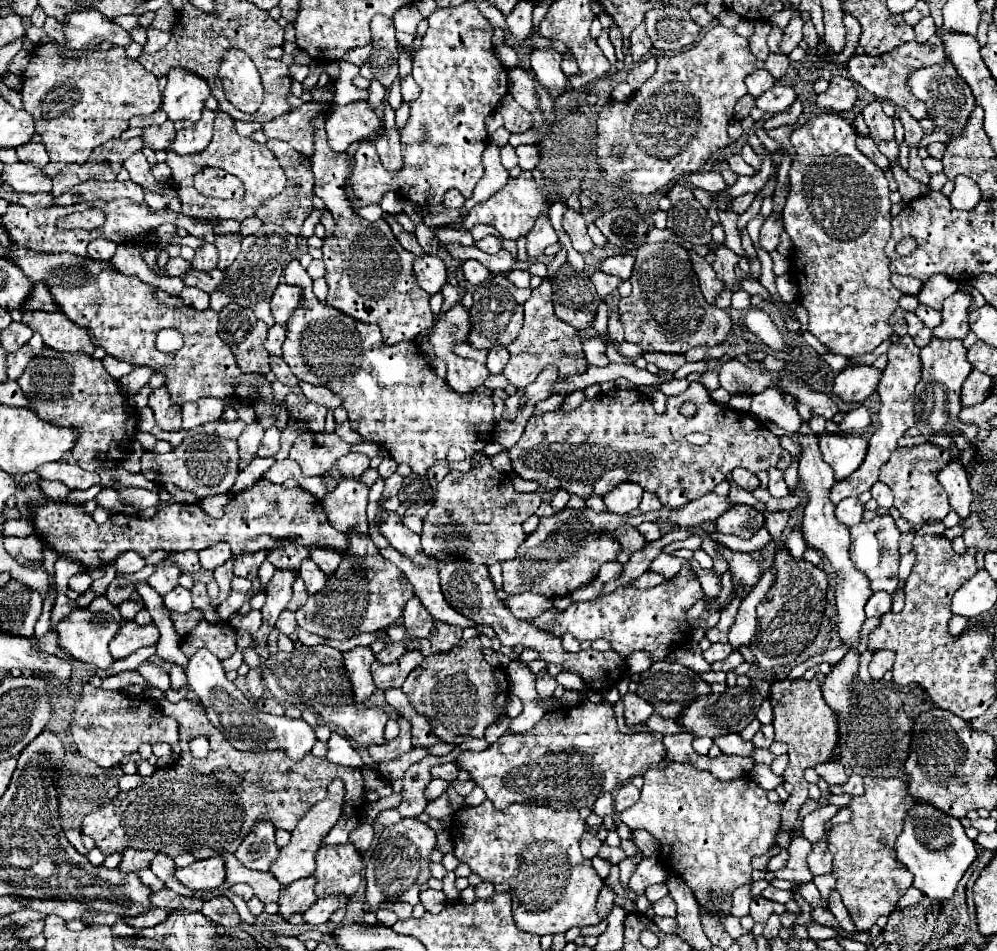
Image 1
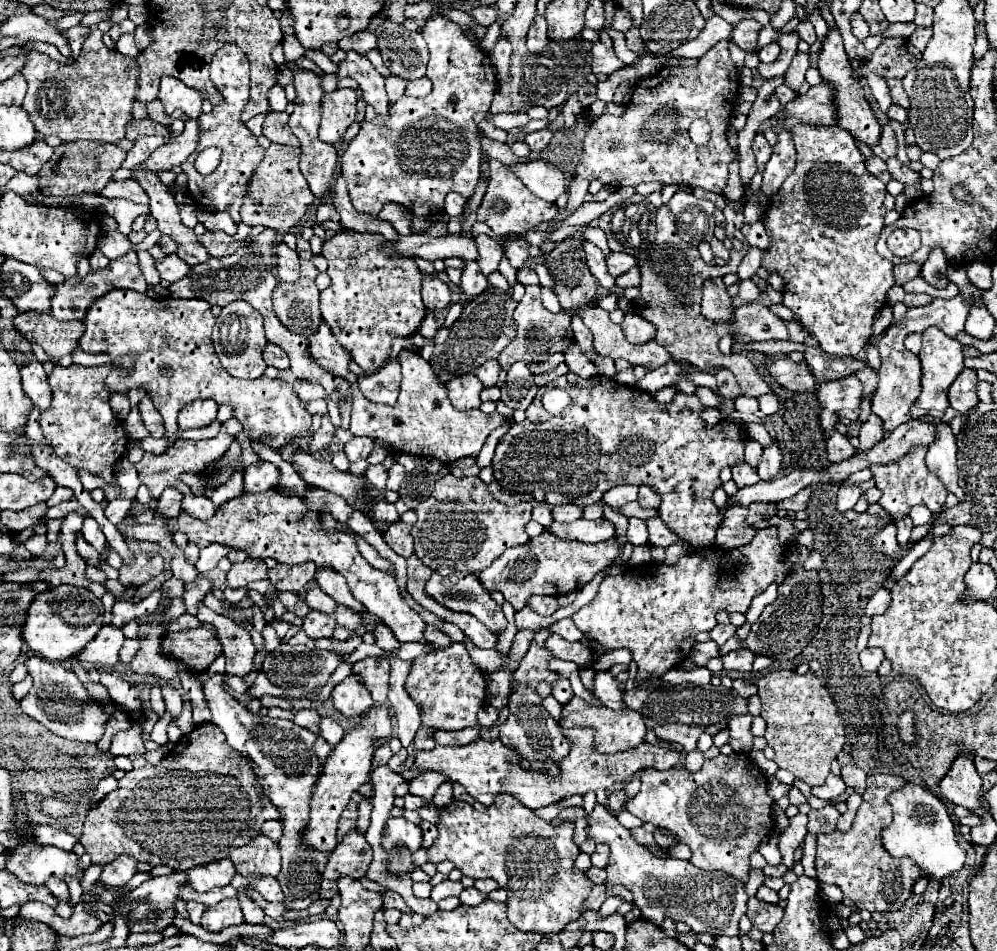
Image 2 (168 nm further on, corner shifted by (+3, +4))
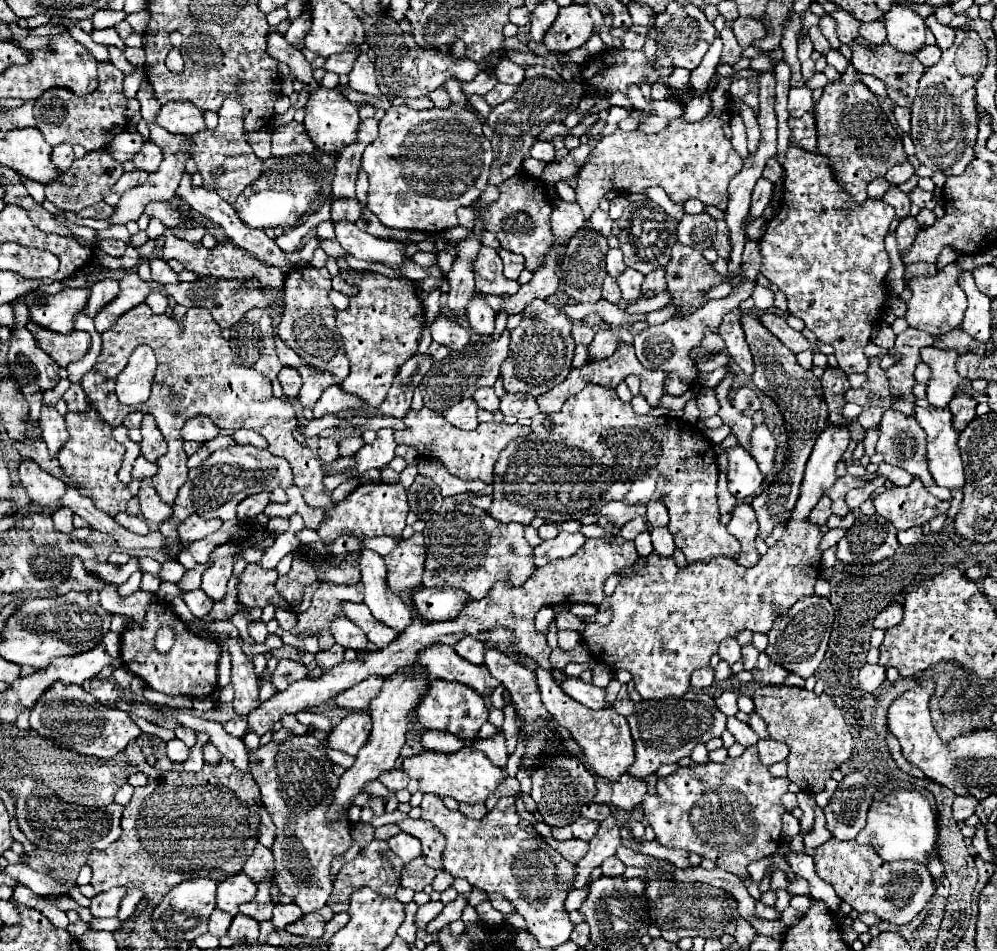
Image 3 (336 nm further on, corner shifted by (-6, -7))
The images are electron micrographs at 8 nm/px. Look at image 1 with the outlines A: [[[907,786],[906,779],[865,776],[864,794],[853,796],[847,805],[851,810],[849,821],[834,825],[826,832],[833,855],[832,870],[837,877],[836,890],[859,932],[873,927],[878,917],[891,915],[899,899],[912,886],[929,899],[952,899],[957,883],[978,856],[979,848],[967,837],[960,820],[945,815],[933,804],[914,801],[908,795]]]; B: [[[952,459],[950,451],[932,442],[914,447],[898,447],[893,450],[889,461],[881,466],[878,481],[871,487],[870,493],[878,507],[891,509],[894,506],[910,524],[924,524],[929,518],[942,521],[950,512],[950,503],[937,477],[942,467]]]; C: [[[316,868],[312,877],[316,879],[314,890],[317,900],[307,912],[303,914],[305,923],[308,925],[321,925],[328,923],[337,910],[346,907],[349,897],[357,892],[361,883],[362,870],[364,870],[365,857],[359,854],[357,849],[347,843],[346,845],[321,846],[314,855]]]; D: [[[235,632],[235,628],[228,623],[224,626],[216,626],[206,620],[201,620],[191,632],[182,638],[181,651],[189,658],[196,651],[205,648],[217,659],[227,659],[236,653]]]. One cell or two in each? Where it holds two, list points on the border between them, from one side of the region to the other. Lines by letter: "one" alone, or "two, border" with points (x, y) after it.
A: two, border (915, 801), (905, 816), (902, 831), (895, 842), (895, 856), (913, 875), (912, 885)
B: two, border (878, 481), (881, 480), (888, 486), (893, 496), (894, 505)
C: two, border (349, 896), (345, 893), (332, 893), (317, 898)
D: one

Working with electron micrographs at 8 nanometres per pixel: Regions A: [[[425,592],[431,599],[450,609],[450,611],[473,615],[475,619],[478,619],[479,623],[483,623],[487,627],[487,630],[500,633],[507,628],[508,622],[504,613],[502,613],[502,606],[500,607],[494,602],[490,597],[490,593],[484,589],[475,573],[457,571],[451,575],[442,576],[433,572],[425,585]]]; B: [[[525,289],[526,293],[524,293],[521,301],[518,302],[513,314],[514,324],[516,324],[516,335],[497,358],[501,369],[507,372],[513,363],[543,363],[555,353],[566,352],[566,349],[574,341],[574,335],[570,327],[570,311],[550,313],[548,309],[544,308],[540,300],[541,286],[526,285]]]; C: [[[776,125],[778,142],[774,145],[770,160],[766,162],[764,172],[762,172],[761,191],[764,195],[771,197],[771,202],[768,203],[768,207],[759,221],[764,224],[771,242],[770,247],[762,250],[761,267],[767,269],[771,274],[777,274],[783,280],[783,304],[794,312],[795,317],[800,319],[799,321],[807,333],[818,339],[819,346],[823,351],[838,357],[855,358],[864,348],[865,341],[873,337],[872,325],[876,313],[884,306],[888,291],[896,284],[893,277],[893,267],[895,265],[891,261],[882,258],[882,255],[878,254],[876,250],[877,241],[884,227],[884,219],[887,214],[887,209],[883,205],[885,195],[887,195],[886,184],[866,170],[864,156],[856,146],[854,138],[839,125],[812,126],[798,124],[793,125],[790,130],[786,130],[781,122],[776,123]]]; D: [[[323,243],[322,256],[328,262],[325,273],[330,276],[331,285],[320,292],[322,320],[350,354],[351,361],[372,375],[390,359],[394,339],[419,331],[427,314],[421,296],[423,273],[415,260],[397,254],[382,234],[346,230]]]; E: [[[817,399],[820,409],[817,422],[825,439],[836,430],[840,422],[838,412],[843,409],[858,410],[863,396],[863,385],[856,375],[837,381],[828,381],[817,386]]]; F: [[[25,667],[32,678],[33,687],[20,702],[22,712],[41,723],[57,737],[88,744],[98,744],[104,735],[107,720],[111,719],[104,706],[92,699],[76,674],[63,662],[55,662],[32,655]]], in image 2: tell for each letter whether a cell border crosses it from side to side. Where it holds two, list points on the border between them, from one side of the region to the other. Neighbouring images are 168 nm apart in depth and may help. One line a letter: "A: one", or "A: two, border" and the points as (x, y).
A: one
B: one
C: two, border (789, 130), (795, 148), (795, 164), (791, 173), (770, 196)
D: one
E: one
F: one

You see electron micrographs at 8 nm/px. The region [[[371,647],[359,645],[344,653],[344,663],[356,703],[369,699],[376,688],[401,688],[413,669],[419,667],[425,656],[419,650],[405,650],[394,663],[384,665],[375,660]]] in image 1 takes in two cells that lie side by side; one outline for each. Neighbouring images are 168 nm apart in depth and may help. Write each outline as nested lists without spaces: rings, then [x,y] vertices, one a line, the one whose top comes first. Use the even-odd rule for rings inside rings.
[[[359,645],[344,653],[344,663],[356,703],[363,703],[374,693],[376,685],[371,674],[371,666],[375,663],[375,655],[371,647]]]
[[[405,650],[405,653],[394,663],[387,665],[376,660],[370,668],[376,688],[383,691],[392,687],[401,688],[409,673],[419,667],[423,660],[425,656],[419,650]]]

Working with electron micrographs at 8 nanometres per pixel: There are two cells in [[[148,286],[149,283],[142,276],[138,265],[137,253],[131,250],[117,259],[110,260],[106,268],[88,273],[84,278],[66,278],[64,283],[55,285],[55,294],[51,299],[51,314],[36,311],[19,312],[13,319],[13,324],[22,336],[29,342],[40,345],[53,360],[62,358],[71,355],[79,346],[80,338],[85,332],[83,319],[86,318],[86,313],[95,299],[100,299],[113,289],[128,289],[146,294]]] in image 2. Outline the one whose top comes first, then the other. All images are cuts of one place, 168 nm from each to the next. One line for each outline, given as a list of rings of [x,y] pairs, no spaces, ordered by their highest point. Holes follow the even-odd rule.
[[[131,250],[117,257],[117,259],[110,260],[110,264],[106,268],[88,273],[84,278],[76,276],[66,278],[64,283],[55,285],[55,294],[51,299],[51,314],[58,321],[83,321],[93,301],[106,295],[106,292],[110,292],[113,289],[128,289],[146,294],[148,286],[149,283],[142,276],[138,265],[137,253]]]
[[[36,311],[19,312],[13,324],[22,336],[40,345],[53,360],[71,355],[85,332],[83,321],[58,321],[52,314]]]

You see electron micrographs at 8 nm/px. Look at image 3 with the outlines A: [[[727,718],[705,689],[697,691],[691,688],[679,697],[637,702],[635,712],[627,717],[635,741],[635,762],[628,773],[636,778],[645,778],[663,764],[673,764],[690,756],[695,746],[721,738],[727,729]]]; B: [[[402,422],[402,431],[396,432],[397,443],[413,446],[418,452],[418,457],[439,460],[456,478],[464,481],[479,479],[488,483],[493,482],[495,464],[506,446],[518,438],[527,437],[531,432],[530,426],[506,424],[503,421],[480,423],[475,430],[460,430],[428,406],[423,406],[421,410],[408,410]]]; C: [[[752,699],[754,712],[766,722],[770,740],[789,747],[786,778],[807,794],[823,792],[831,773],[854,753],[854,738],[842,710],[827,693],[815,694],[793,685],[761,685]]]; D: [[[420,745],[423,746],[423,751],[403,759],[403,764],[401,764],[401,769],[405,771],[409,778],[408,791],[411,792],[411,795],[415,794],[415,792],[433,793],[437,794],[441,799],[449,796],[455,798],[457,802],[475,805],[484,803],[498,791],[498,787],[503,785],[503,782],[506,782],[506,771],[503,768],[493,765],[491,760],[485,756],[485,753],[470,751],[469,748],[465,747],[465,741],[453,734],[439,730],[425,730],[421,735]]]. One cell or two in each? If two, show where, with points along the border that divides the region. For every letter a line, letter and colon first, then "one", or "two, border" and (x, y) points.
A: one
B: one
C: one
D: two, border (464, 747), (452, 753), (442, 753), (434, 750), (423, 751)

